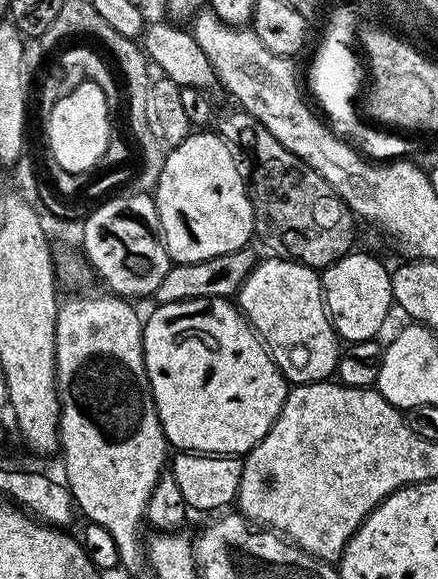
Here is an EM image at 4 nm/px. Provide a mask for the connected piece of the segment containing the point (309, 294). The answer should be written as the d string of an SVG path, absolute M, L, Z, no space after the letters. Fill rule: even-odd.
M261 258L244 279L234 299L253 331L264 341L272 360L289 384L323 383L336 373L341 340L324 308L324 284L317 268L292 259Z

